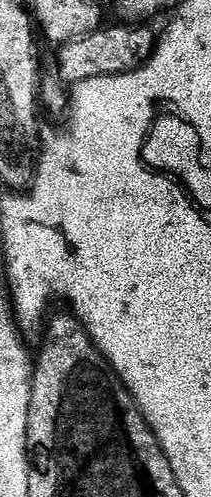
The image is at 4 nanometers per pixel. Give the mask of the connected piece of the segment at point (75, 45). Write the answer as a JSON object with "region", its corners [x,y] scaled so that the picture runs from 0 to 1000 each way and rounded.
{"region":[[[550,48],[555,52],[502,50],[460,60],[431,72],[393,72],[374,80],[336,80],[313,93],[284,95],[270,107],[270,149],[313,175],[370,173],[393,161],[450,161],[469,153],[564,153],[659,137],[716,115],[725,101],[744,95],[749,70],[720,68],[687,48]]]}

